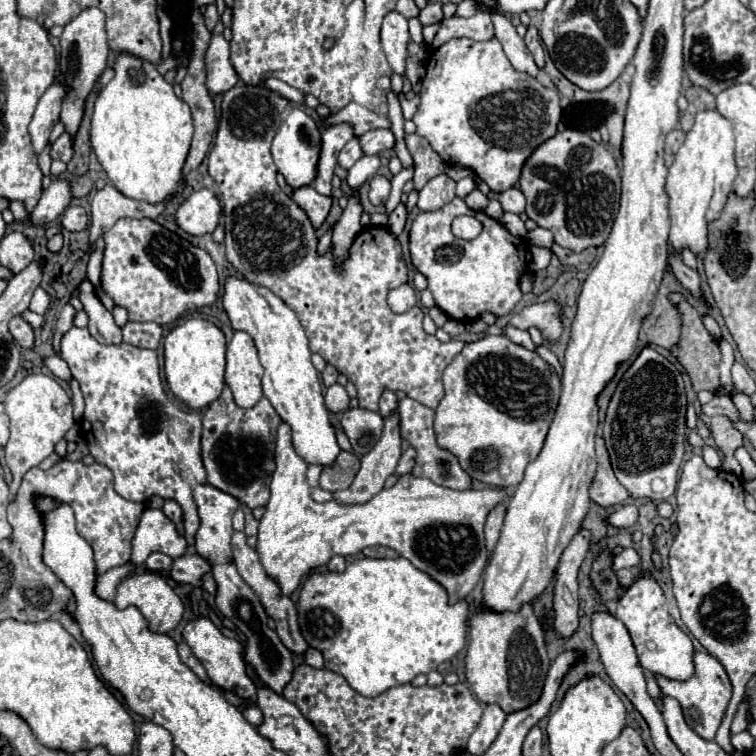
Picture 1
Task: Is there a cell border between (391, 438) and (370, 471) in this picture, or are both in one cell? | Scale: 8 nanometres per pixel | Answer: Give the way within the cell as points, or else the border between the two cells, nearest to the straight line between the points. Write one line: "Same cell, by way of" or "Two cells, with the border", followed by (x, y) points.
Same cell, by way of (372, 461)

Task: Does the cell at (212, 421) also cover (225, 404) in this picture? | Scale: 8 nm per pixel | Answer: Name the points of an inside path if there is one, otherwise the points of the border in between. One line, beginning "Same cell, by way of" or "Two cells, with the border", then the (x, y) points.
Same cell, by way of (218, 415)

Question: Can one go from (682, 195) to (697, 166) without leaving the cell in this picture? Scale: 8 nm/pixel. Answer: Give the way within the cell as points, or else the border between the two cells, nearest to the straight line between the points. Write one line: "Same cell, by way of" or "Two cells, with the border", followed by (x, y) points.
Same cell, by way of (695, 182)

